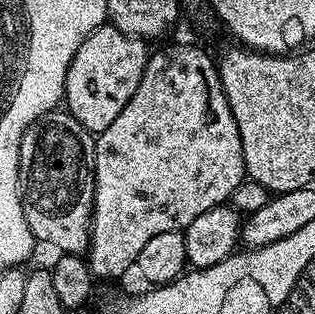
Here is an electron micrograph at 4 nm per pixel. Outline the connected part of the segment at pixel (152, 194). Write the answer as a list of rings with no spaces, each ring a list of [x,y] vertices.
[[[174,43],[171,47],[162,47],[158,52],[151,54],[146,61],[144,69],[144,77],[140,77],[140,85],[136,85],[136,93],[132,93],[132,97],[128,101],[128,105],[124,105],[124,109],[120,109],[120,114],[116,116],[116,121],[112,121],[112,125],[108,125],[108,129],[97,132],[94,140],[94,215],[90,219],[90,246],[88,248],[88,262],[90,272],[94,274],[95,280],[102,279],[118,279],[121,275],[126,275],[137,264],[140,257],[140,249],[144,249],[144,245],[148,245],[148,241],[152,241],[152,237],[157,237],[159,233],[172,233],[173,231],[185,232],[188,225],[192,225],[192,221],[196,221],[196,217],[200,217],[200,213],[208,213],[208,209],[223,206],[233,196],[234,190],[247,178],[246,166],[244,165],[244,149],[240,145],[240,129],[236,129],[236,117],[232,117],[232,109],[228,105],[228,97],[222,88],[222,82],[218,76],[217,62],[202,47],[193,47],[190,43]]]

